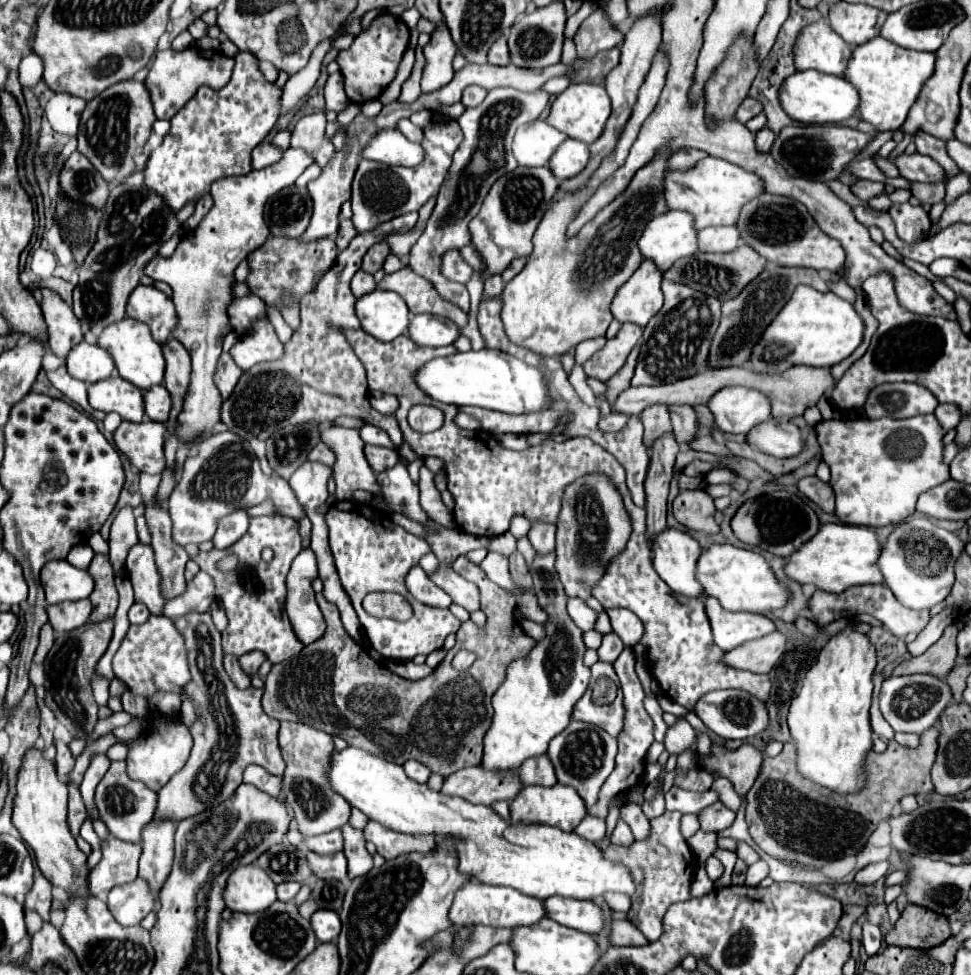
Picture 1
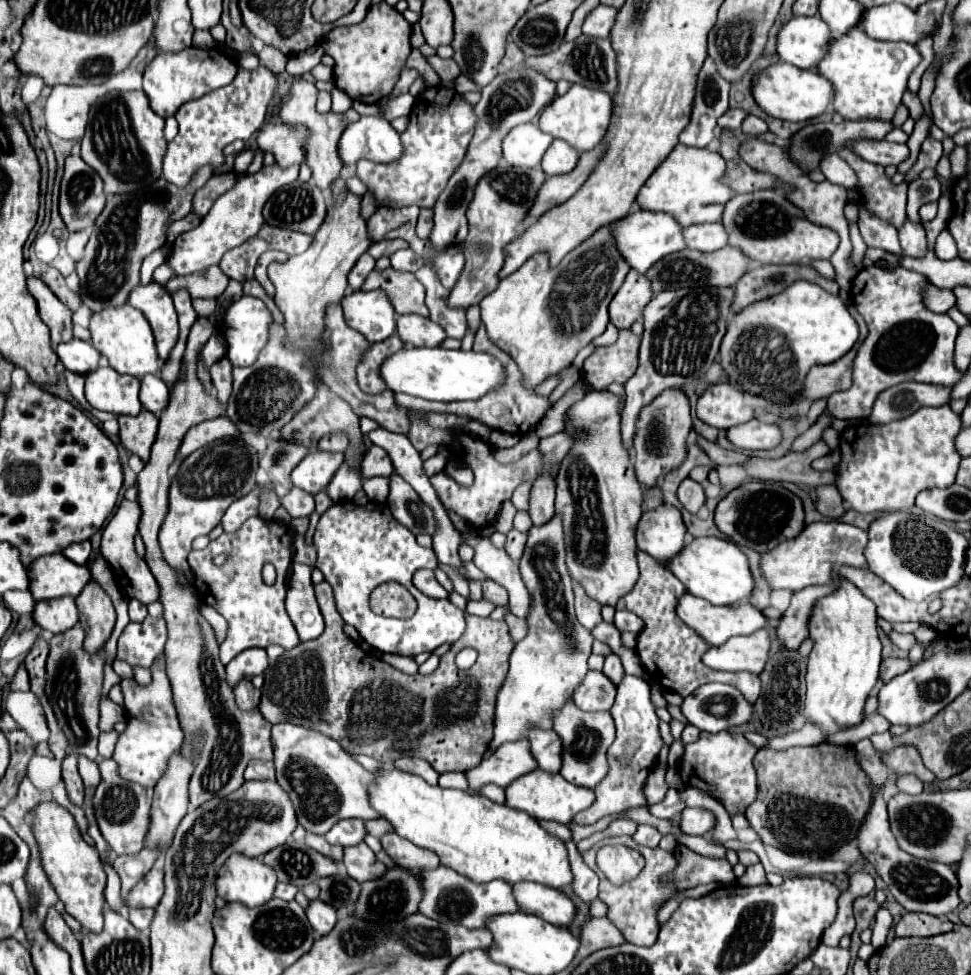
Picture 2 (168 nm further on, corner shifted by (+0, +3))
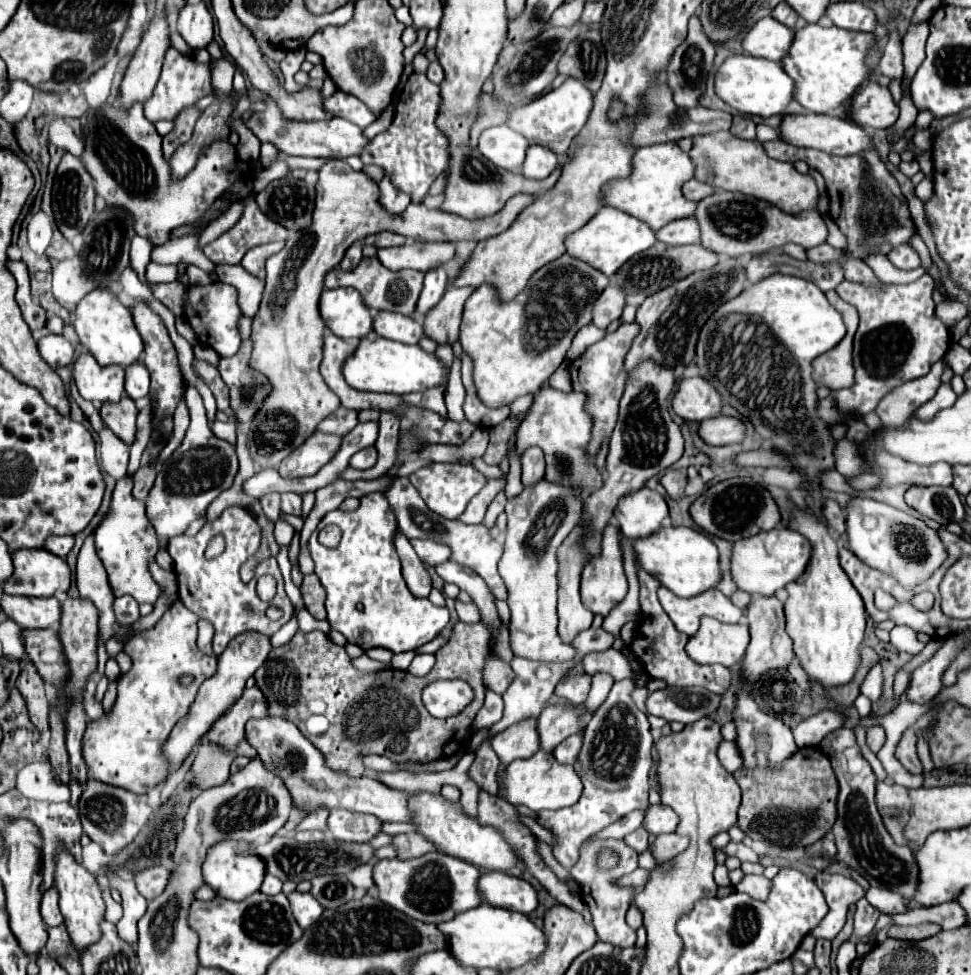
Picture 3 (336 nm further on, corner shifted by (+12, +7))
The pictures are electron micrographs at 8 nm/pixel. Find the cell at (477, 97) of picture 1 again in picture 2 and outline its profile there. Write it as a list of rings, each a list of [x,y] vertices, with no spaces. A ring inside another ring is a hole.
[[[459,76],[459,78],[455,80],[455,90],[457,90],[459,94],[465,94],[465,92],[479,92],[481,88],[479,88],[473,80],[469,80],[469,78],[465,78],[465,76]]]

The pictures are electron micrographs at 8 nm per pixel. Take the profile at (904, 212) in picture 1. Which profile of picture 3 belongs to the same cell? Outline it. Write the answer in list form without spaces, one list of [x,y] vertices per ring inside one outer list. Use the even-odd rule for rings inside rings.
[[[905,244],[905,246],[897,246],[895,250],[889,252],[887,258],[889,258],[891,264],[893,264],[895,268],[899,268],[899,270],[913,270],[913,268],[917,268],[917,266],[921,264],[917,252],[915,252],[909,244]]]

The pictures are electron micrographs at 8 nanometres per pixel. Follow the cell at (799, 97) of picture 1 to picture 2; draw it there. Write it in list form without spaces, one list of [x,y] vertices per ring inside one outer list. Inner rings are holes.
[[[777,62],[755,78],[753,96],[757,104],[773,118],[789,120],[789,122],[803,122],[803,120],[811,120],[825,114],[831,106],[831,98],[835,96],[835,90],[831,82],[827,82],[827,78],[821,78],[817,70],[801,70],[797,66]]]

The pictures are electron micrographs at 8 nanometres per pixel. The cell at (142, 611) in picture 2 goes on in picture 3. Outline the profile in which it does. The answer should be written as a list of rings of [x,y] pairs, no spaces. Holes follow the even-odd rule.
[[[131,596],[115,598],[113,610],[115,610],[115,618],[117,618],[119,626],[129,626],[129,624],[133,624],[141,616],[139,614],[139,604]]]

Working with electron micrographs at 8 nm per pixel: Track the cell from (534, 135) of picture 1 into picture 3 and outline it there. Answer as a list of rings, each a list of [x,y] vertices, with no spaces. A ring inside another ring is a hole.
[[[505,124],[487,128],[479,136],[479,152],[495,166],[511,172],[519,172],[519,168],[523,166],[527,146],[529,140]]]

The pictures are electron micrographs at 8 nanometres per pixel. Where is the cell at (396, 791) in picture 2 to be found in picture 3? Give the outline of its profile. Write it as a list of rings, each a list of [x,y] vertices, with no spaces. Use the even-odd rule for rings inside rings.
[[[421,792],[421,794],[411,794],[409,796],[409,806],[413,812],[411,822],[417,824],[419,832],[429,838],[439,852],[461,858],[469,864],[479,866],[481,870],[499,870],[499,872],[507,872],[511,870],[519,858],[513,852],[513,848],[503,840],[501,832],[495,830],[493,826],[481,826],[475,818],[469,818],[463,814],[463,810],[459,806],[455,806],[453,802],[445,800],[439,794],[429,794],[429,792]]]

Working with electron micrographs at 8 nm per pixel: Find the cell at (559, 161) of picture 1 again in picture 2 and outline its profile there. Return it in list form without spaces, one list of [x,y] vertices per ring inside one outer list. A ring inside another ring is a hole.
[[[553,140],[553,144],[547,148],[547,154],[543,156],[541,168],[547,176],[555,174],[567,174],[577,166],[579,152],[573,146],[567,146],[563,140]]]

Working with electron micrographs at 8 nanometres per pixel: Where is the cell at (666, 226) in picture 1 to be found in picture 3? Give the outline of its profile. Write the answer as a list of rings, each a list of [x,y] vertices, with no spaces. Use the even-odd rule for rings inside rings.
[[[603,208],[603,210],[599,210],[599,214],[595,214],[595,218],[591,218],[591,222],[587,222],[587,226],[581,226],[579,230],[575,230],[575,234],[567,234],[565,248],[571,258],[579,258],[581,262],[587,262],[595,270],[611,276],[631,256],[645,252],[655,242],[657,242],[655,232],[645,222],[639,222],[637,218],[633,218],[631,214],[625,214],[621,210]]]

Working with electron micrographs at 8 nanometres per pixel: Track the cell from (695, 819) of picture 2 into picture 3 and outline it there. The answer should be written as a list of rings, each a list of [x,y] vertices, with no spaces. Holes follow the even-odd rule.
[[[657,804],[657,806],[649,806],[645,810],[645,818],[643,818],[643,828],[657,836],[657,834],[667,834],[667,832],[675,832],[677,828],[677,814],[669,808],[669,806],[663,806],[663,804]]]

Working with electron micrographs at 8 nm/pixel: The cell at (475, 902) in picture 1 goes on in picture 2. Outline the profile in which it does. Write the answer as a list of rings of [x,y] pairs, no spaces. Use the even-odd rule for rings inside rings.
[[[439,866],[435,870],[429,870],[429,872],[421,874],[421,878],[423,878],[425,896],[419,904],[419,912],[433,918],[433,920],[453,922],[453,924],[461,924],[467,928],[485,928],[487,920],[497,916],[497,914],[519,912],[519,904],[515,902],[513,888],[511,888],[511,884],[507,884],[503,880],[475,884],[469,878],[457,874],[455,870],[451,870],[447,866]]]

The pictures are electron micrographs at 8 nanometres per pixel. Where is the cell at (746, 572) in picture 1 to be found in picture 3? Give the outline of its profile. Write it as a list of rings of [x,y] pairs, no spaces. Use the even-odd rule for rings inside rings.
[[[685,526],[659,528],[651,538],[639,538],[639,542],[633,542],[633,550],[637,554],[639,568],[645,568],[651,576],[655,576],[661,582],[661,586],[669,588],[677,596],[697,596],[713,588],[721,580],[717,548],[699,530]]]

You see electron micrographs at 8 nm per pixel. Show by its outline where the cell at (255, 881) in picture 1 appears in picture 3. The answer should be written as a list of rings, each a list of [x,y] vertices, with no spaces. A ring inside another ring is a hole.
[[[223,840],[217,842],[211,850],[207,850],[207,858],[203,862],[203,880],[217,892],[217,896],[227,900],[243,900],[261,888],[265,878],[263,860],[253,854],[249,842],[243,840]]]

